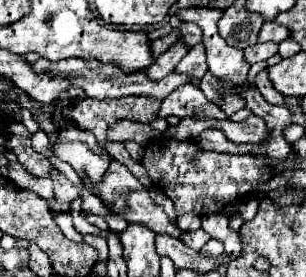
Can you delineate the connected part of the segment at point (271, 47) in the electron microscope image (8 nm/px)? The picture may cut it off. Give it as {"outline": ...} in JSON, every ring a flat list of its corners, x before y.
{"outline":[[257,43,245,49,245,61,247,63,259,63,259,61,267,61,271,55,275,55,279,49,277,43]]}

